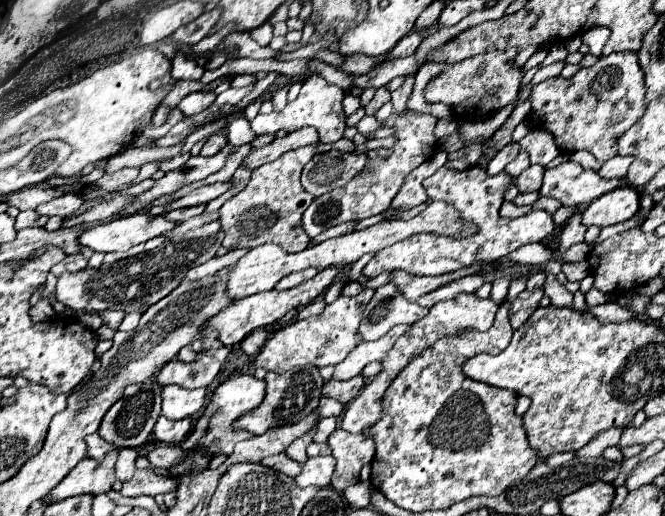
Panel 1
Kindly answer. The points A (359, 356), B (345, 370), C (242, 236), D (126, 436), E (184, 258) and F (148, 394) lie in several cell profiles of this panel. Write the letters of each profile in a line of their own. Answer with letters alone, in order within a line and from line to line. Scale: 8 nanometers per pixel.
A B
C
D F
E

